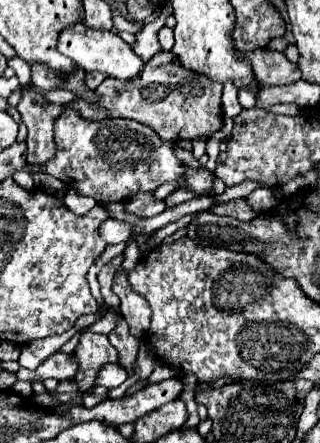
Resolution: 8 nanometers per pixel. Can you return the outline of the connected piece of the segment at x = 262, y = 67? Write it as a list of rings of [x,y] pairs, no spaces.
[[[278,50],[236,52],[236,56],[250,62],[258,84],[292,84],[302,78],[298,66]]]

